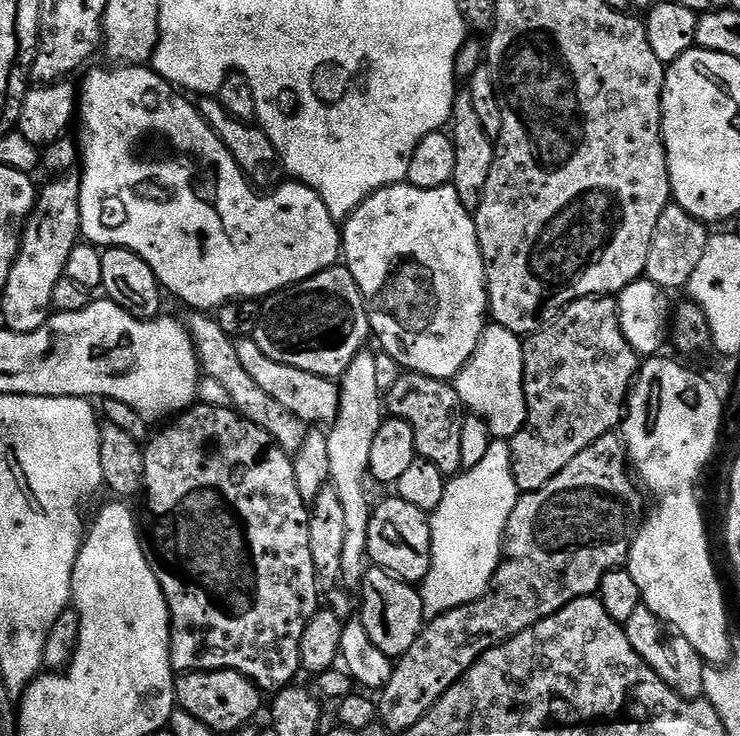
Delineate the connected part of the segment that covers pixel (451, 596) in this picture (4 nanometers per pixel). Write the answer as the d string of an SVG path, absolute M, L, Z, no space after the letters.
M493 439L490 450L486 450L486 455L482 462L478 462L478 466L464 468L445 483L442 502L438 502L436 509L430 513L432 561L426 578L419 585L420 597L424 600L425 617L441 616L458 606L474 602L487 592L496 567L502 559L504 531L517 499L518 493L512 473L512 445L506 440Z

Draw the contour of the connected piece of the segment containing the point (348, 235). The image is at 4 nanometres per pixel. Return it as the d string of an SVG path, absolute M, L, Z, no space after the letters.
M401 182L390 184L387 188L379 188L373 196L367 196L361 204L355 208L351 216L342 224L342 260L350 270L354 282L362 290L364 305L368 311L368 327L374 340L381 344L383 355L394 358L394 362L401 369L408 372L417 372L430 378L455 381L456 375L464 369L466 362L474 354L478 342L484 337L486 321L489 319L488 311L488 287L486 286L486 270L482 250L478 246L478 234L476 233L476 221L473 213L467 212L458 198L458 194L450 186L443 188L418 188L414 183Z

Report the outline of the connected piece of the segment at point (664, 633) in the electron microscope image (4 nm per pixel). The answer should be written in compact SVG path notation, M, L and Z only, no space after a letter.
M643 606L634 610L634 614L630 614L622 627L626 638L630 638L630 646L634 646L634 650L655 670L658 678L666 682L666 686L670 686L686 700L699 700L703 697L706 662L696 653L694 646L686 642L684 636L673 634L656 613Z

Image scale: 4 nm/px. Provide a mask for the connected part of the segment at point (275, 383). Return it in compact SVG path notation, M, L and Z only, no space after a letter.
M251 338L237 339L236 349L246 374L250 374L250 378L254 378L254 382L258 382L258 386L262 386L262 390L274 398L274 402L282 402L282 406L286 406L286 410L293 412L305 425L324 426L335 420L340 405L340 390L333 381L282 362L274 362L274 358L266 358L266 354L258 350L258 342Z

